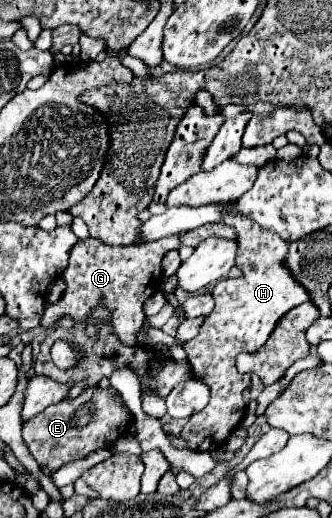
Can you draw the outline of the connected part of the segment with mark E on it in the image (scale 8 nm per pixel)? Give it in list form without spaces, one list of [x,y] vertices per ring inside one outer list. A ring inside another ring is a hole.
[[[91,386],[91,388],[83,390],[77,398],[67,398],[67,400],[63,400],[59,404],[51,404],[41,414],[37,414],[35,418],[27,420],[23,424],[23,440],[25,440],[31,456],[39,462],[39,466],[45,466],[49,470],[57,470],[63,464],[69,464],[69,462],[75,462],[79,458],[85,458],[87,454],[91,454],[91,452],[95,452],[99,448],[111,448],[117,438],[127,434],[131,422],[133,422],[133,414],[125,406],[125,402],[119,396],[119,392],[115,392],[115,388],[103,390],[99,386]]]

